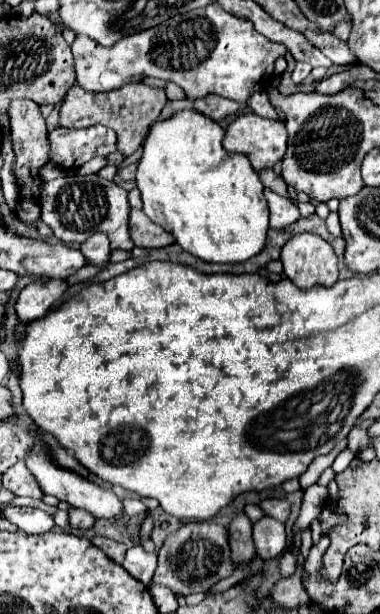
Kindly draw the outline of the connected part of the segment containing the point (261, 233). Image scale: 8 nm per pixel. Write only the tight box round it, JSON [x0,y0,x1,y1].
[136,110,268,264]

